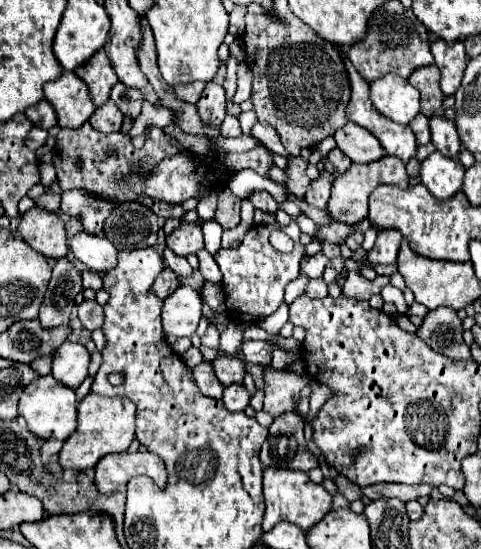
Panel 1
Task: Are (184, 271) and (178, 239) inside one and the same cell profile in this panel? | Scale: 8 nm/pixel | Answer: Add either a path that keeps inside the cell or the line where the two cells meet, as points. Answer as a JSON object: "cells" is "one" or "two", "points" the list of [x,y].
{"cells":"two","points":[[166,248],[171,249],[174,253],[176,253],[176,255],[186,257]]}

